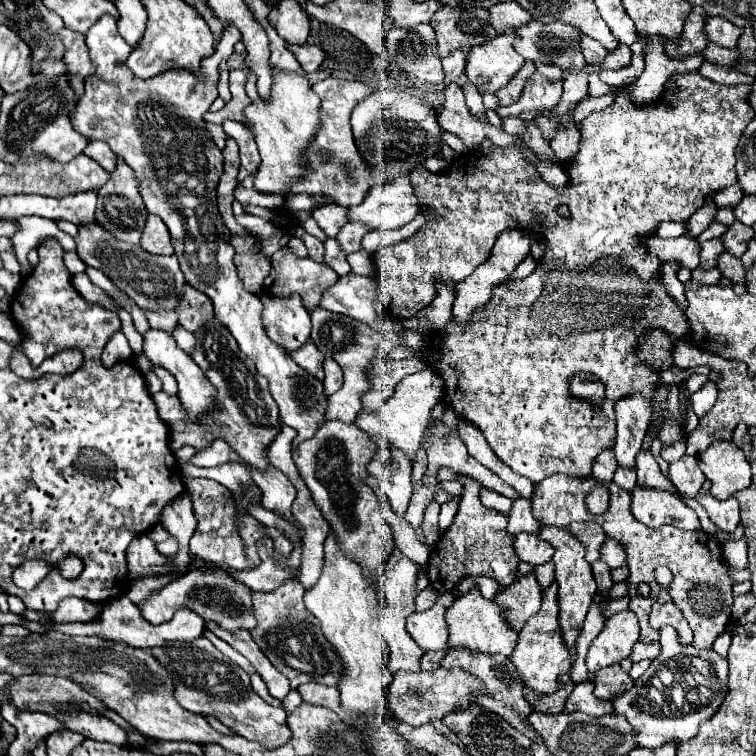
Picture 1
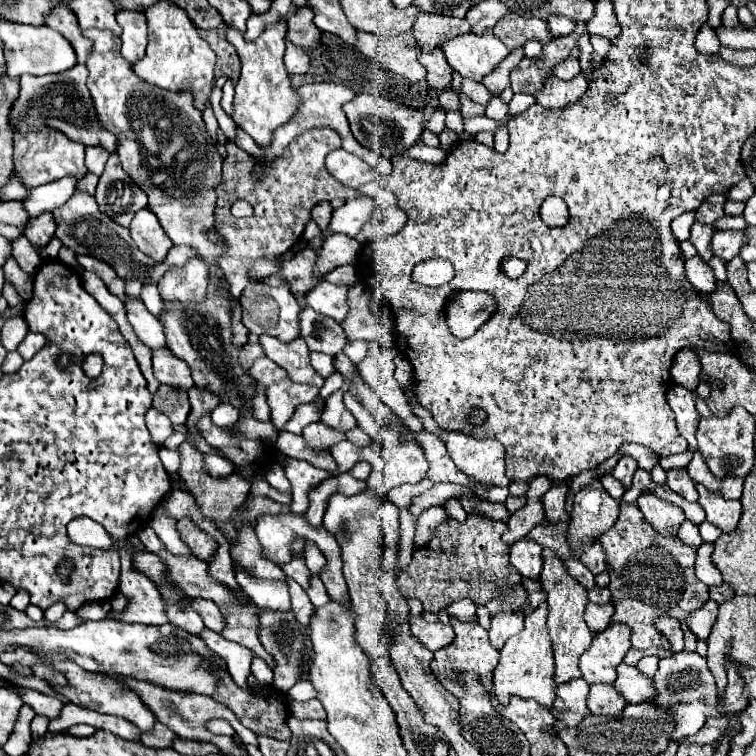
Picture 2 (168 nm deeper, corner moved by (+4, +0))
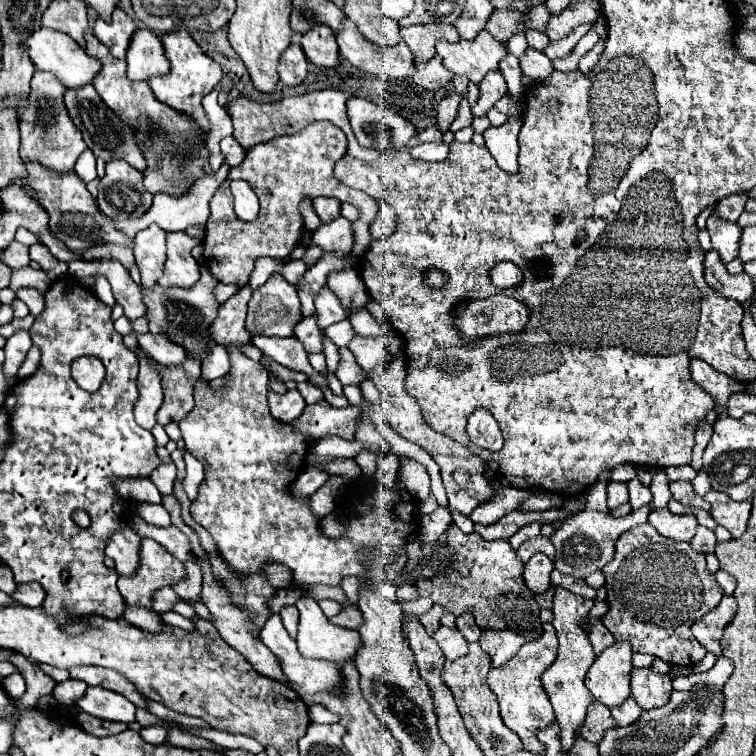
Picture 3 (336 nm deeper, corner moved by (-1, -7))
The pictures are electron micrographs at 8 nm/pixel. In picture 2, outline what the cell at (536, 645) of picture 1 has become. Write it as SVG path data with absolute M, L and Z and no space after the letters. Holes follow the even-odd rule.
M541 601L539 607L525 617L525 631L517 633L503 645L499 665L493 671L493 691L499 703L505 705L511 695L523 699L535 699L545 707L551 707L551 703L555 701L555 681L553 681L555 661L545 619L547 619L547 603Z

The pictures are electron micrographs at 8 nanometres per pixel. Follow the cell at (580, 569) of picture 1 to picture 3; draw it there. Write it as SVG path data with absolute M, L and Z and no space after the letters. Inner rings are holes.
M556 588L556 596L554 596L554 628L556 628L556 636L558 636L558 656L556 660L546 668L546 672L542 674L542 686L552 702L554 708L554 716L556 716L556 724L560 726L560 744L562 750L572 748L580 728L584 726L586 720L586 710L592 704L592 692L584 686L584 676L588 672L588 668L594 664L596 654L592 652L588 634L582 630L582 620L588 616L592 608L592 602L580 602L576 594L564 590L564 588Z

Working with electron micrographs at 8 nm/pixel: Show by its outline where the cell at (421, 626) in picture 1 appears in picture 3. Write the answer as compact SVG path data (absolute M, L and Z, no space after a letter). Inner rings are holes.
M440 626L440 630L434 634L434 640L448 660L456 660L468 654L468 642L456 628Z

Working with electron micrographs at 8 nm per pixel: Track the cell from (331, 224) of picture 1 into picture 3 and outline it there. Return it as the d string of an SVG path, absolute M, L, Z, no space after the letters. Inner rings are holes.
M318 196L318 198L314 198L314 208L316 208L322 222L330 222L340 216L340 202L336 198Z

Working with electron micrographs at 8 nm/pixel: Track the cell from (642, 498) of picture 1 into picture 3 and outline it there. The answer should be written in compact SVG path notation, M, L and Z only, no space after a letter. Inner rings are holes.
M668 508L652 510L648 522L666 538L670 540L684 540L690 542L696 534L698 520L692 514L672 514Z

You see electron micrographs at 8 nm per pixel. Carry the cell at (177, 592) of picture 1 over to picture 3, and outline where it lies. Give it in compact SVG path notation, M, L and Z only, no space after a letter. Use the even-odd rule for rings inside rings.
M124 524L120 532L114 532L106 542L106 556L110 556L116 562L118 574L132 574L138 566L138 546L140 536Z

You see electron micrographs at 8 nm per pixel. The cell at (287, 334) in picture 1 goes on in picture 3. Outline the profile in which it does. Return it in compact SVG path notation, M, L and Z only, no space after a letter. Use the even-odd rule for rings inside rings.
M272 274L264 286L254 290L248 302L246 328L250 334L292 336L300 320L296 286L288 284L280 274Z

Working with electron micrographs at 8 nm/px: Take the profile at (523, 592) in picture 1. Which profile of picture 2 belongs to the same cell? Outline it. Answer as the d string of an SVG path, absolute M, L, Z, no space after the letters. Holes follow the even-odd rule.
M497 613L495 617L491 617L491 629L489 629L491 645L501 649L511 635L523 631L523 621L525 613Z

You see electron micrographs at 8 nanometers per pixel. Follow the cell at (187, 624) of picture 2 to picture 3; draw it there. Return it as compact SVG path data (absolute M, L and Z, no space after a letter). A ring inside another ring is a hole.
M160 588L160 592L152 594L152 610L154 612L168 612L176 602L180 602L180 596L172 588Z

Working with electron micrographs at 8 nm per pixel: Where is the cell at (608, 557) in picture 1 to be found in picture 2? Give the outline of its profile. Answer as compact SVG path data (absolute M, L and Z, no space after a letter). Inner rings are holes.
M595 541L595 545L587 545L587 549L583 551L581 561L597 575L601 571L607 569L607 555L603 553L603 547Z

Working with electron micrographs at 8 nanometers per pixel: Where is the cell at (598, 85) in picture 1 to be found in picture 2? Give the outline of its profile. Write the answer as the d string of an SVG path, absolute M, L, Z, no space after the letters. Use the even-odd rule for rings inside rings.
M575 47L573 51L569 54L569 59L561 65L555 65L553 69L553 75L559 77L559 79L573 79L577 73L580 72L579 57L581 54L580 47Z

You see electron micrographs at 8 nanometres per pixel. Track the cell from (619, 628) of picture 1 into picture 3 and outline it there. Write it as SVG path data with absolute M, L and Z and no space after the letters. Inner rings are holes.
M614 642L590 666L586 686L592 696L608 708L620 706L630 696L632 648L628 642Z

